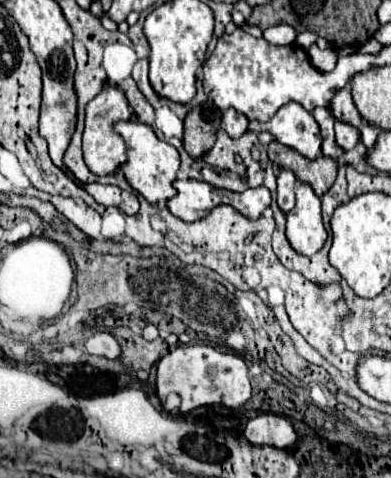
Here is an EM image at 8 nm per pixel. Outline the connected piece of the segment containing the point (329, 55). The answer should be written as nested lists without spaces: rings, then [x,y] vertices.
[[[316,44],[308,50],[308,56],[310,56],[310,62],[322,70],[322,72],[330,72],[334,70],[336,62],[338,62],[338,54],[332,50],[332,48],[326,48],[326,50],[320,50]]]

